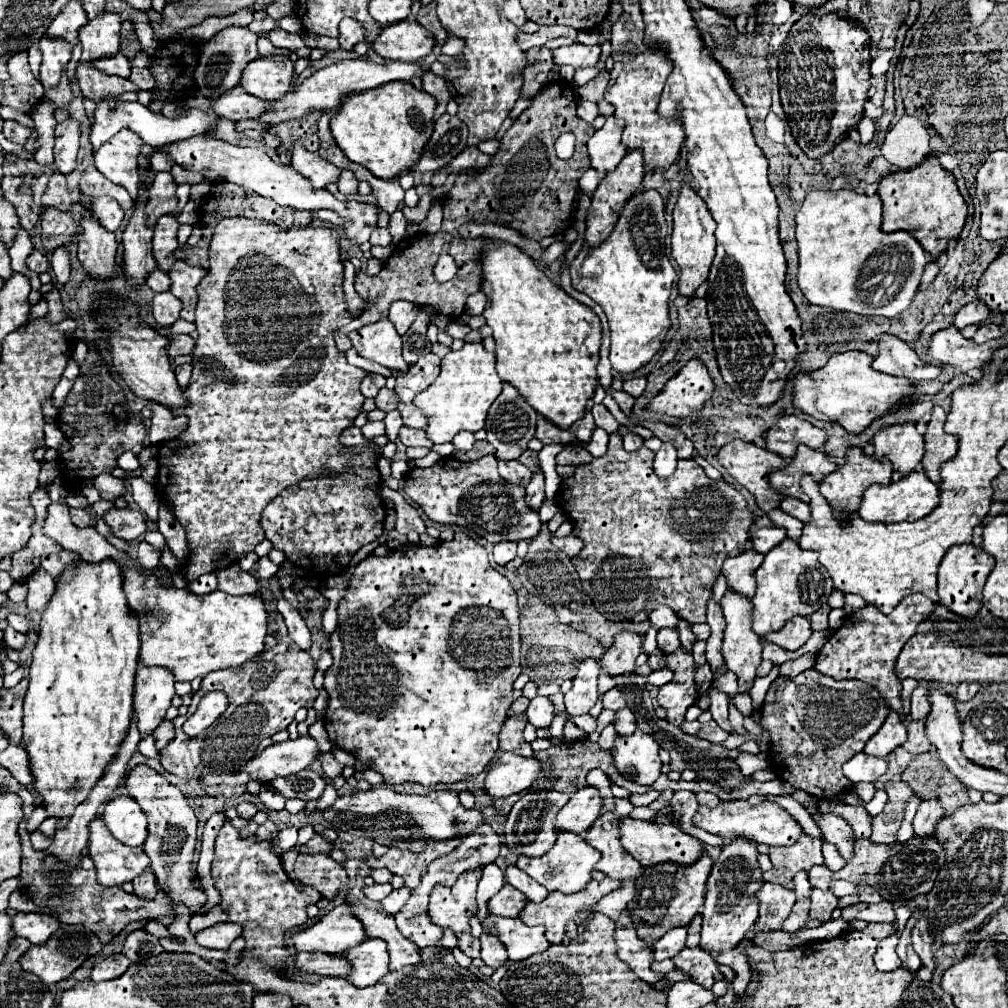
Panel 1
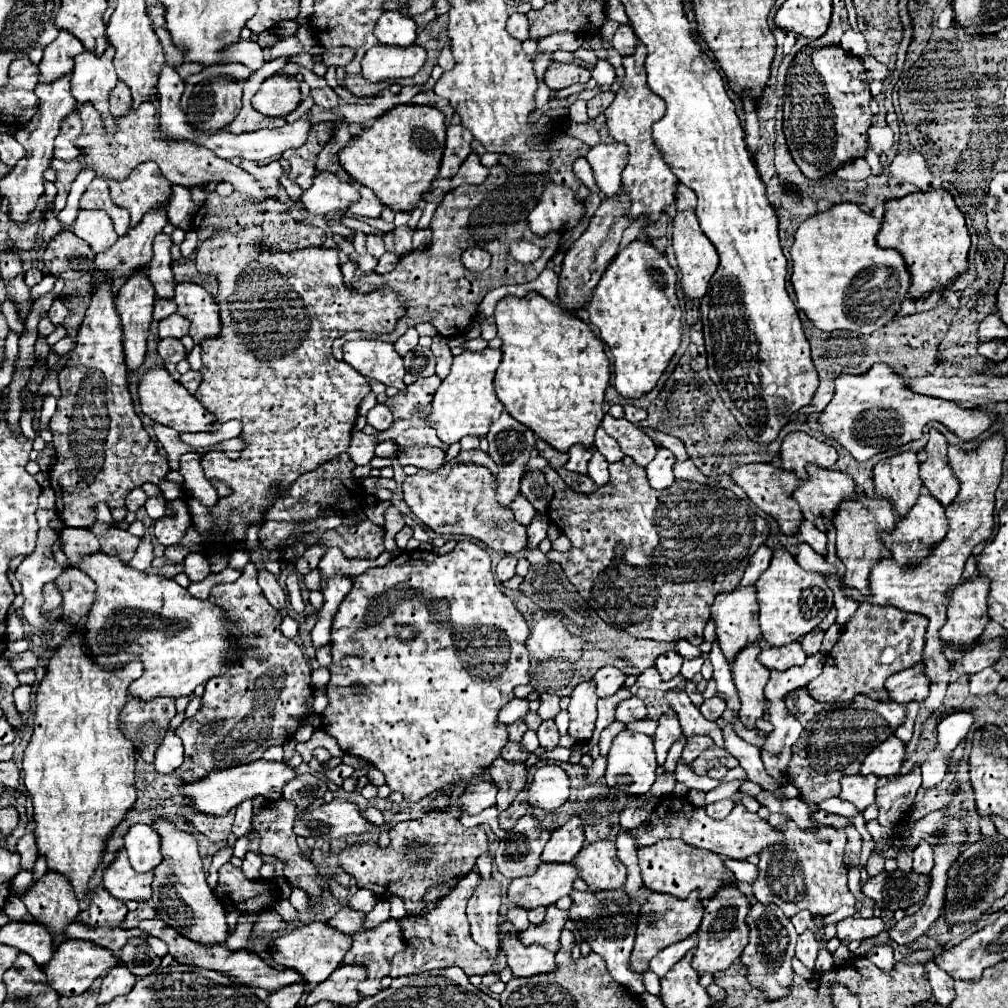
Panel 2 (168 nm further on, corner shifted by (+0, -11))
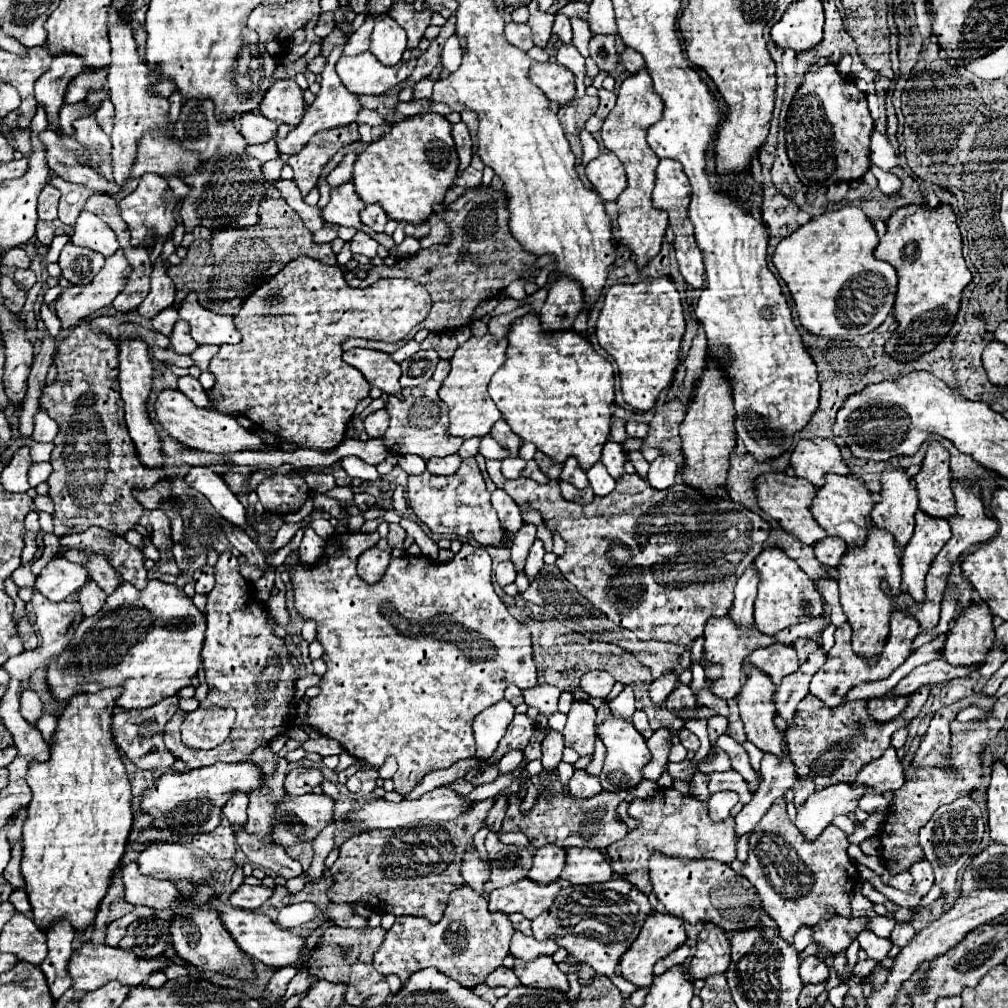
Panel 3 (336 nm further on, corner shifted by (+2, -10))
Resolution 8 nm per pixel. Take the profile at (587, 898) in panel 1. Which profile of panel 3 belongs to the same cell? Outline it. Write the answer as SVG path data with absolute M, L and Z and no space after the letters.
M516 931L512 945L510 945L510 953L512 957L530 961L536 959L538 955L554 955L558 951L558 945L554 939L546 939L546 941L536 941L534 937L526 937L522 933Z

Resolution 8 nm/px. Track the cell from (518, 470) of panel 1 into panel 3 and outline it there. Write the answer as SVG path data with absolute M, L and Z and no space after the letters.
M524 523L524 527L516 533L516 537L514 537L512 545L510 545L510 555L512 555L510 561L514 563L516 573L520 573L524 569L526 557L528 557L528 551L530 551L534 539L536 539L536 527Z

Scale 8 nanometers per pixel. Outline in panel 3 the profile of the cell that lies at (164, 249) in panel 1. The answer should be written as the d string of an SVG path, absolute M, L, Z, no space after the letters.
M158 259L158 263L154 265L154 271L150 275L152 285L150 285L150 293L146 295L146 299L138 305L138 313L144 319L154 319L154 315L158 315L158 311L168 309L174 303L174 283L172 279L166 275L166 267L162 263L162 259Z

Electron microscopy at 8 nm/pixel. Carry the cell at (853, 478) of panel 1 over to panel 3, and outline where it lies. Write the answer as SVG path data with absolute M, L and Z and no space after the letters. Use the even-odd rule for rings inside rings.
M872 527L864 547L848 549L838 567L840 603L852 625L852 649L862 655L862 659L874 659L882 653L886 635L890 633L890 615L898 609L894 595L900 591L902 571L900 571L900 549L894 537L878 527ZM882 581L888 583L888 591L882 591Z

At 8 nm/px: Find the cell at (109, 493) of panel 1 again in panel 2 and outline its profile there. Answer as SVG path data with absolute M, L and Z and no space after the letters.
M136 488L136 490L132 490L130 494L128 494L128 504L126 504L126 508L128 508L128 512L136 512L144 502L146 502L146 494L144 494L144 490L142 488Z

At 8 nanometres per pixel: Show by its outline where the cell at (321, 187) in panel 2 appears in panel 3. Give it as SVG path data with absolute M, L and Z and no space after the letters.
M344 183L338 189L332 189L332 199L330 203L322 209L322 217L328 223L338 223L344 227L354 227L360 231L362 221L360 221L360 211L366 205L354 191L354 183Z

